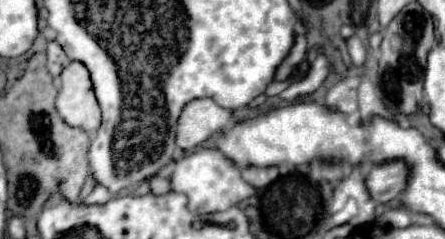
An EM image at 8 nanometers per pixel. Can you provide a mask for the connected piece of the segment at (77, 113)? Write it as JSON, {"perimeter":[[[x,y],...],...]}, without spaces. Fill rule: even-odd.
{"perimeter":[[[71,61],[61,73],[61,91],[57,95],[57,109],[65,123],[81,127],[89,133],[101,125],[101,107],[93,95],[93,83],[87,67],[81,61]]]}

